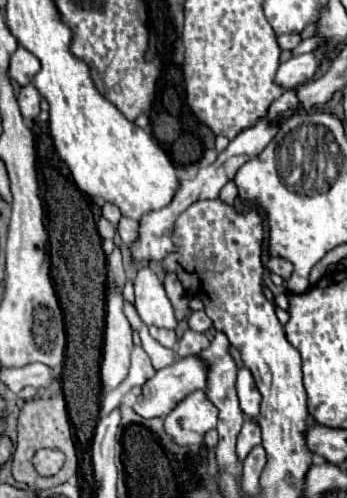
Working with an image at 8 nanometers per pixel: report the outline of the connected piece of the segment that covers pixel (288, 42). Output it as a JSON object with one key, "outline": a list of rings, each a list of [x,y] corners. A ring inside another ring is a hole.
{"outline":[[[282,34],[282,36],[278,36],[278,44],[282,46],[282,50],[294,50],[300,42],[302,42],[300,34]]]}

